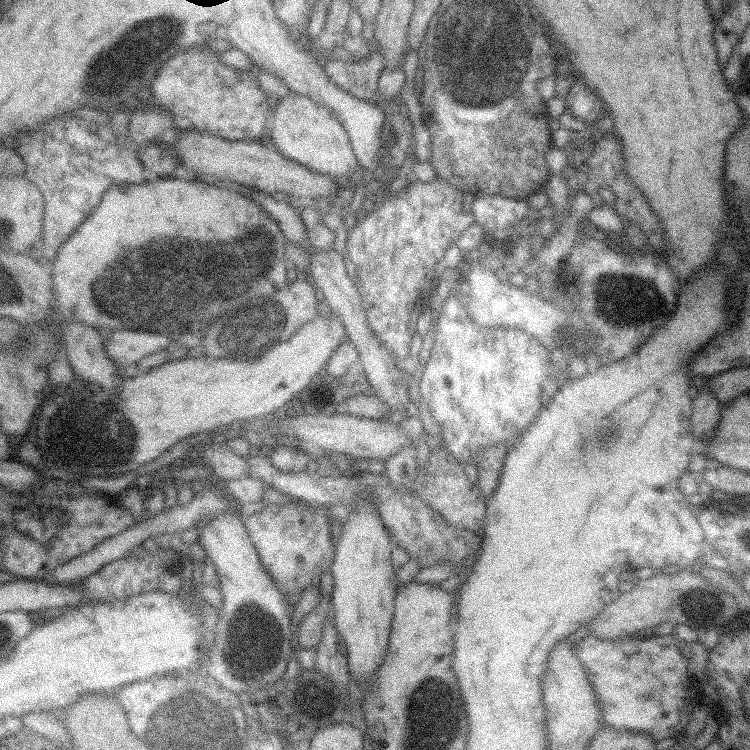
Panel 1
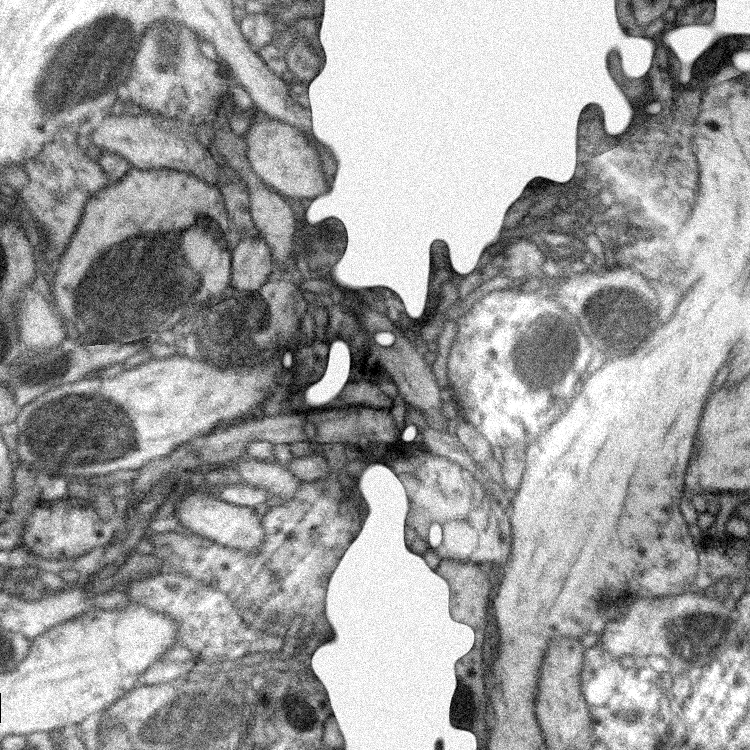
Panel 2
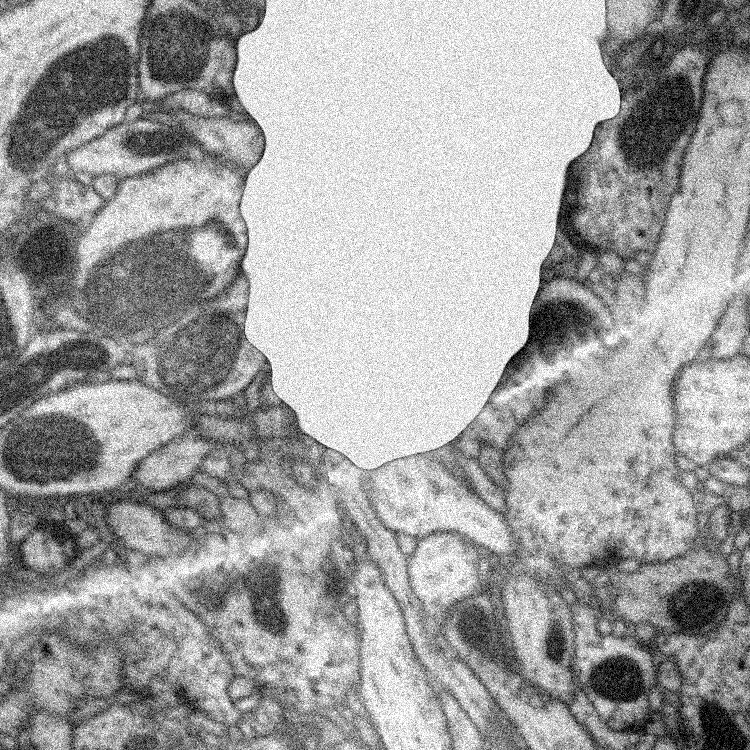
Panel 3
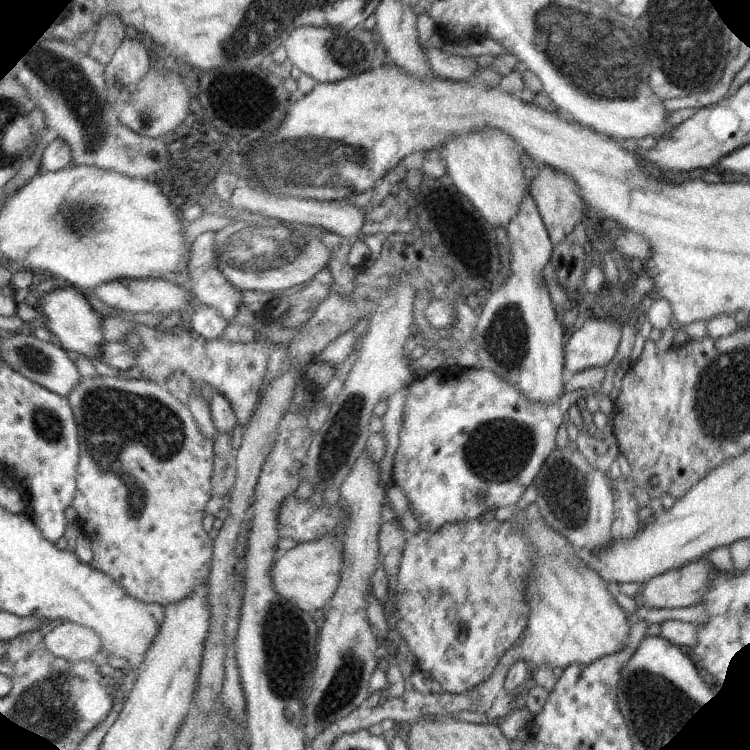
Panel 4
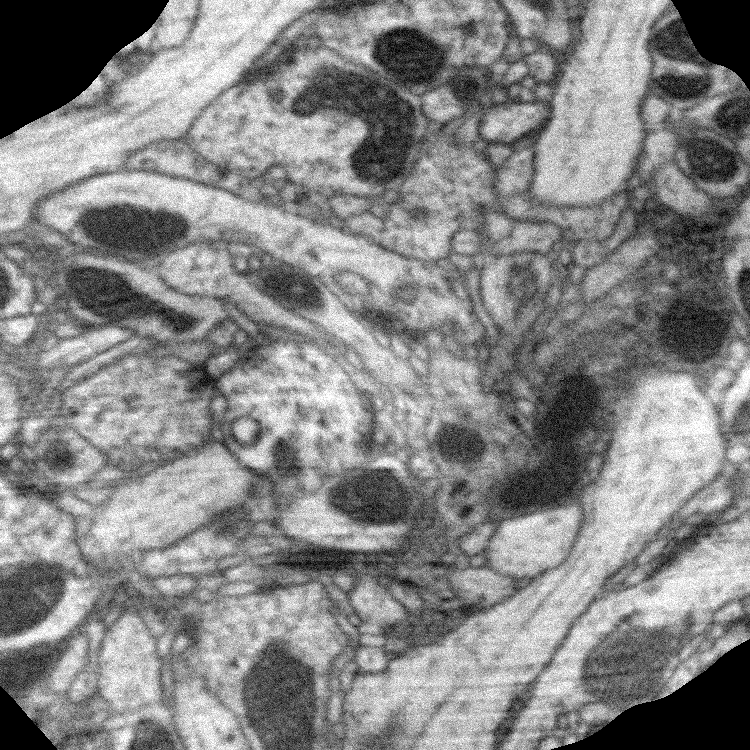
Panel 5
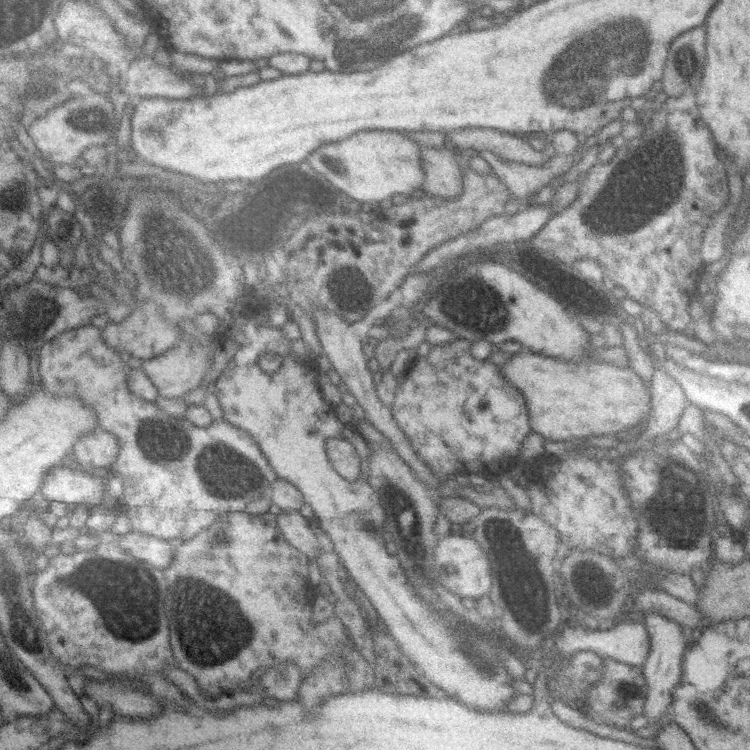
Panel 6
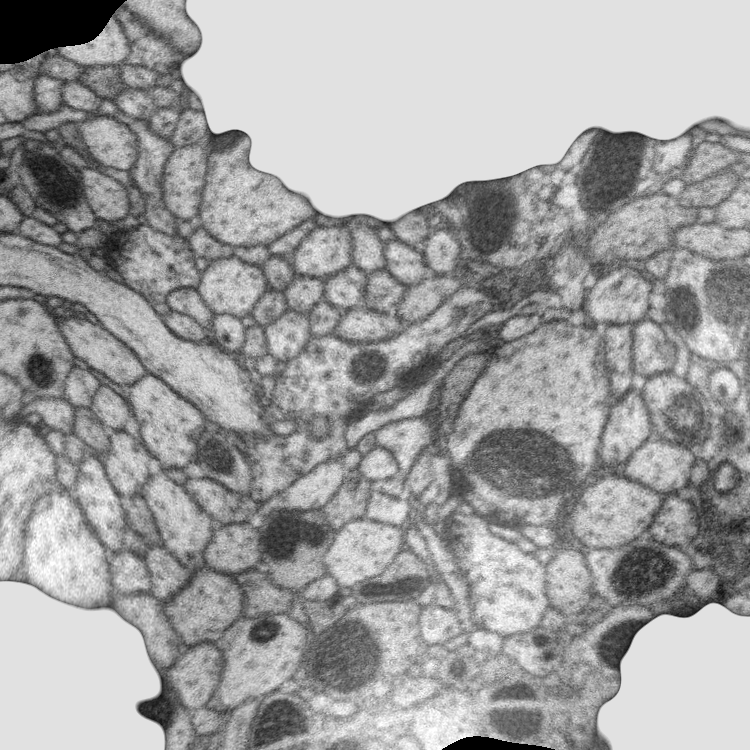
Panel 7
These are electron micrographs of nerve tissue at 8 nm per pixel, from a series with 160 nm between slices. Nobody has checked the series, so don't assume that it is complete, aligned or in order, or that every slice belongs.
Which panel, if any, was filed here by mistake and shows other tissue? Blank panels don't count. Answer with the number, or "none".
7

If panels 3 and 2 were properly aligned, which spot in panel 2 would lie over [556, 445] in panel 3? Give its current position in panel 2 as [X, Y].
[569, 466]

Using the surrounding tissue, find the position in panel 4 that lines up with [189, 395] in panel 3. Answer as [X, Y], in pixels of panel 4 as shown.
[235, 268]

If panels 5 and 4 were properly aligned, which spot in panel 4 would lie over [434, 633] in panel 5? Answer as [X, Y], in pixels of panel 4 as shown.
[621, 254]

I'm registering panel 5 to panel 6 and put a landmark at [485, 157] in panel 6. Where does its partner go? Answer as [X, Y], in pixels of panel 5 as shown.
[430, 614]

